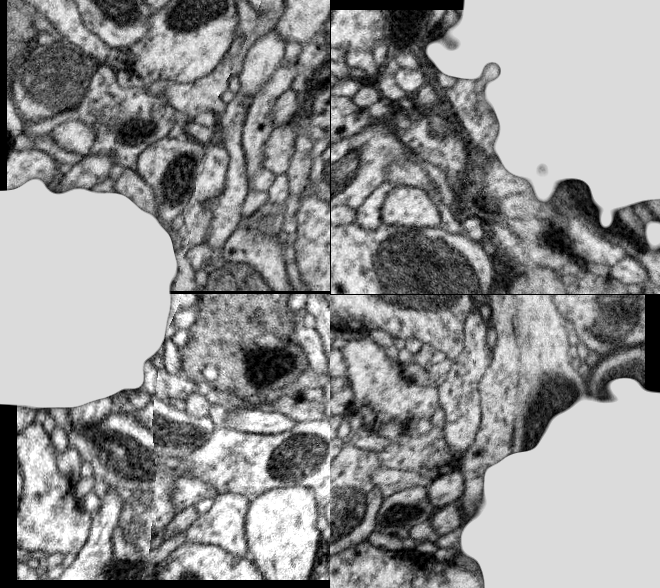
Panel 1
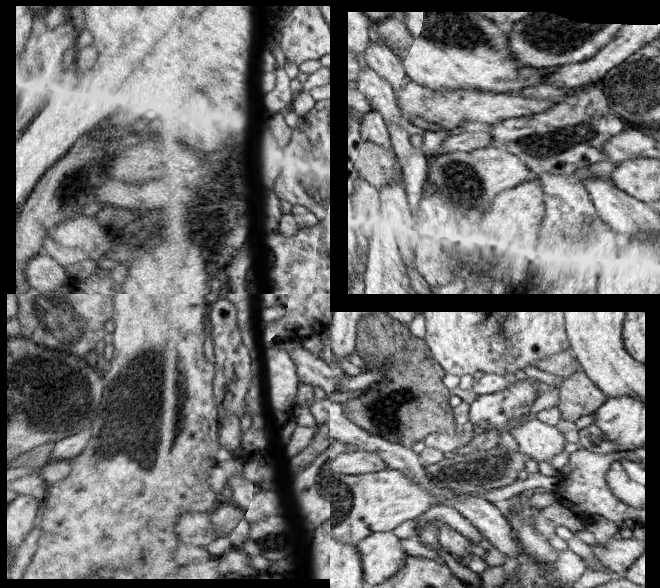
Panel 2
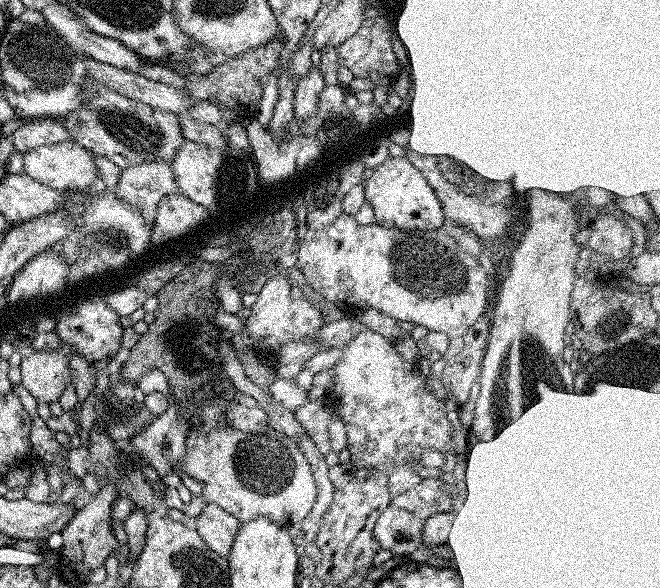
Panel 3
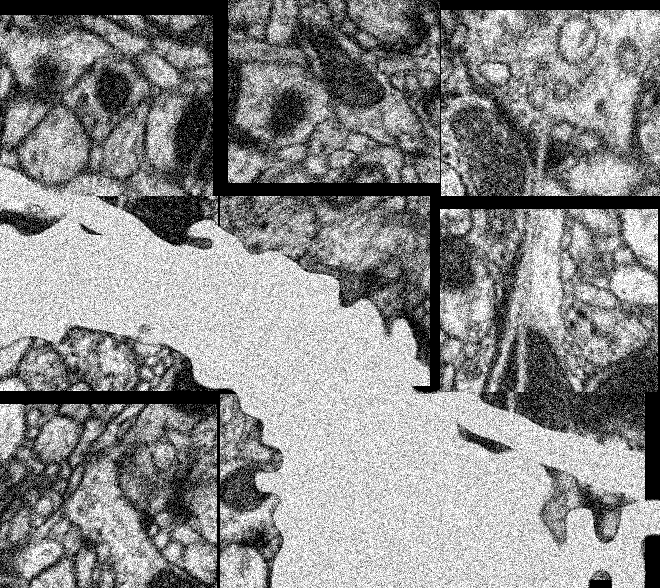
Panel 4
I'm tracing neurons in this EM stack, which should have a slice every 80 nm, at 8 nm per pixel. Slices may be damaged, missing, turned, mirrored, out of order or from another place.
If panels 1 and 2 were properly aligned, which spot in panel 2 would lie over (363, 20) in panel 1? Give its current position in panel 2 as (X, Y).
(303, 29)

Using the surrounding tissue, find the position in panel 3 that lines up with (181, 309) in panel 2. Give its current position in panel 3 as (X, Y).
(508, 325)

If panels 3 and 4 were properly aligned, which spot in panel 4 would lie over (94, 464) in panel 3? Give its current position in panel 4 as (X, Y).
(79, 509)

